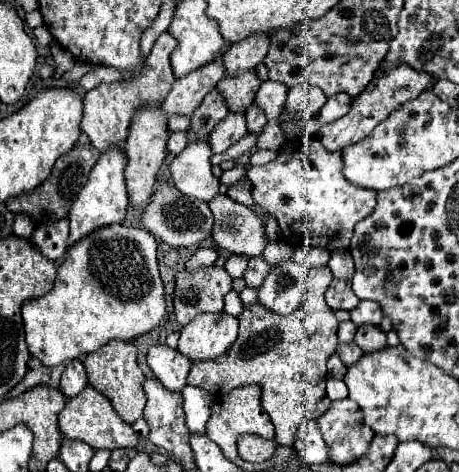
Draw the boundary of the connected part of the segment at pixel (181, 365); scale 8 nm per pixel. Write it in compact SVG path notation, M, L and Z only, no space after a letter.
M155 346L147 354L147 364L155 378L169 390L183 390L191 360L169 346Z

